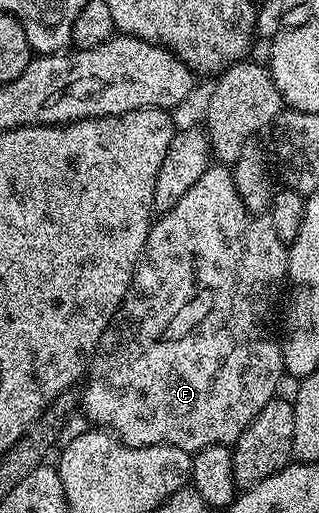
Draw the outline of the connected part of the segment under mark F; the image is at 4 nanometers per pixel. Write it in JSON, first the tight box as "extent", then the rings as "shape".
{"extent":[81,166,288,453],"shape":[[[210,166],[201,175],[200,181],[196,181],[196,185],[192,185],[192,189],[188,189],[188,193],[184,193],[184,197],[180,197],[176,205],[172,205],[172,209],[161,212],[153,220],[146,249],[142,252],[137,269],[134,270],[128,293],[108,329],[104,329],[96,345],[94,358],[90,361],[90,370],[84,376],[86,387],[81,388],[81,410],[86,410],[87,417],[94,422],[91,424],[113,433],[129,447],[175,447],[193,453],[217,443],[233,445],[240,433],[248,429],[256,413],[260,413],[260,409],[264,409],[264,405],[268,405],[268,401],[275,398],[276,383],[284,374],[280,335],[279,332],[278,335],[274,332],[274,310],[278,307],[278,298],[281,295],[283,298],[287,283],[288,247],[280,241],[280,237],[276,237],[272,221],[265,214],[254,214],[245,207],[236,189],[234,172],[229,166]]]}

